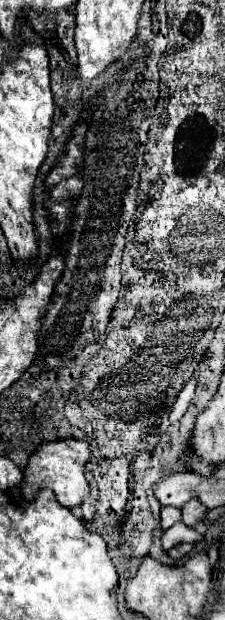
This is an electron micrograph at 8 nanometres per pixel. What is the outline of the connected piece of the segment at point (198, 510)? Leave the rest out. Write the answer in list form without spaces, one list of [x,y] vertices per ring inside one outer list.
[[[192,499],[188,505],[184,505],[182,509],[182,521],[188,525],[188,527],[194,527],[200,519],[204,519],[204,511],[206,507],[200,505],[196,499]]]

